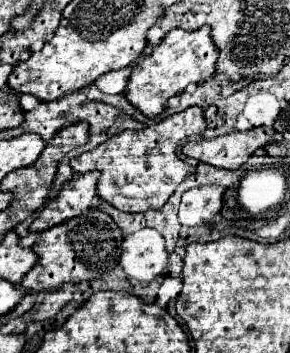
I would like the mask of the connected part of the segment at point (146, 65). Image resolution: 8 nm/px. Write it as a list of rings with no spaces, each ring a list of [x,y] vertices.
[[[202,27],[198,31],[172,29],[164,35],[164,39],[152,47],[152,53],[142,57],[136,67],[132,67],[128,87],[124,97],[146,117],[154,119],[164,111],[166,101],[172,95],[182,93],[190,83],[202,83],[216,73],[218,51],[210,37],[210,27]]]

